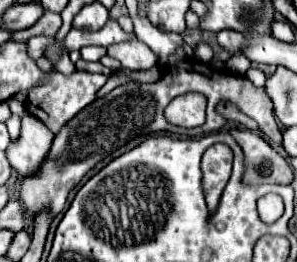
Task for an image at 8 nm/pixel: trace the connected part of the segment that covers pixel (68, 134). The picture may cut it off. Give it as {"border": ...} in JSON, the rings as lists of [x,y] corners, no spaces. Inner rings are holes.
{"border":[[[197,58],[177,60],[175,66],[167,68],[165,74],[153,82],[153,84],[139,84],[139,82],[127,82],[123,86],[117,86],[107,96],[93,100],[87,108],[79,112],[79,116],[71,118],[53,138],[51,152],[47,154],[47,160],[43,160],[43,168],[35,172],[35,176],[27,176],[27,180],[19,180],[19,196],[25,204],[25,216],[29,224],[33,224],[35,212],[39,208],[51,208],[51,220],[63,210],[69,192],[81,182],[81,178],[103,158],[113,154],[115,150],[123,148],[129,140],[135,136],[149,136],[153,132],[175,132],[179,136],[201,136],[211,134],[219,130],[227,120],[215,112],[217,102],[231,100],[241,112],[245,112],[249,118],[259,122],[259,132],[265,134],[271,142],[281,144],[281,130],[277,126],[277,120],[273,116],[273,102],[265,94],[263,88],[255,88],[251,80],[239,74],[221,72],[213,68],[211,64],[199,62]],[[185,92],[201,92],[207,96],[207,122],[197,128],[179,128],[171,126],[163,110],[165,106],[179,94]]]}

